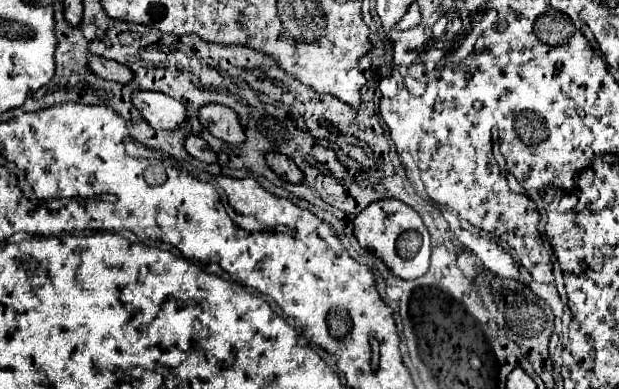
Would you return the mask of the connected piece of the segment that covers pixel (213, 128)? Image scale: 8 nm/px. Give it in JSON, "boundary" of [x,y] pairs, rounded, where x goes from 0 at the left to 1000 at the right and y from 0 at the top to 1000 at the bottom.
{"boundary":[[[341,265],[341,270],[328,270],[321,280],[318,301],[321,301],[325,321],[347,352],[354,352],[367,368],[376,368],[376,373],[386,373],[396,362],[396,342],[386,316],[386,301],[373,280],[360,275],[354,265]]]}

